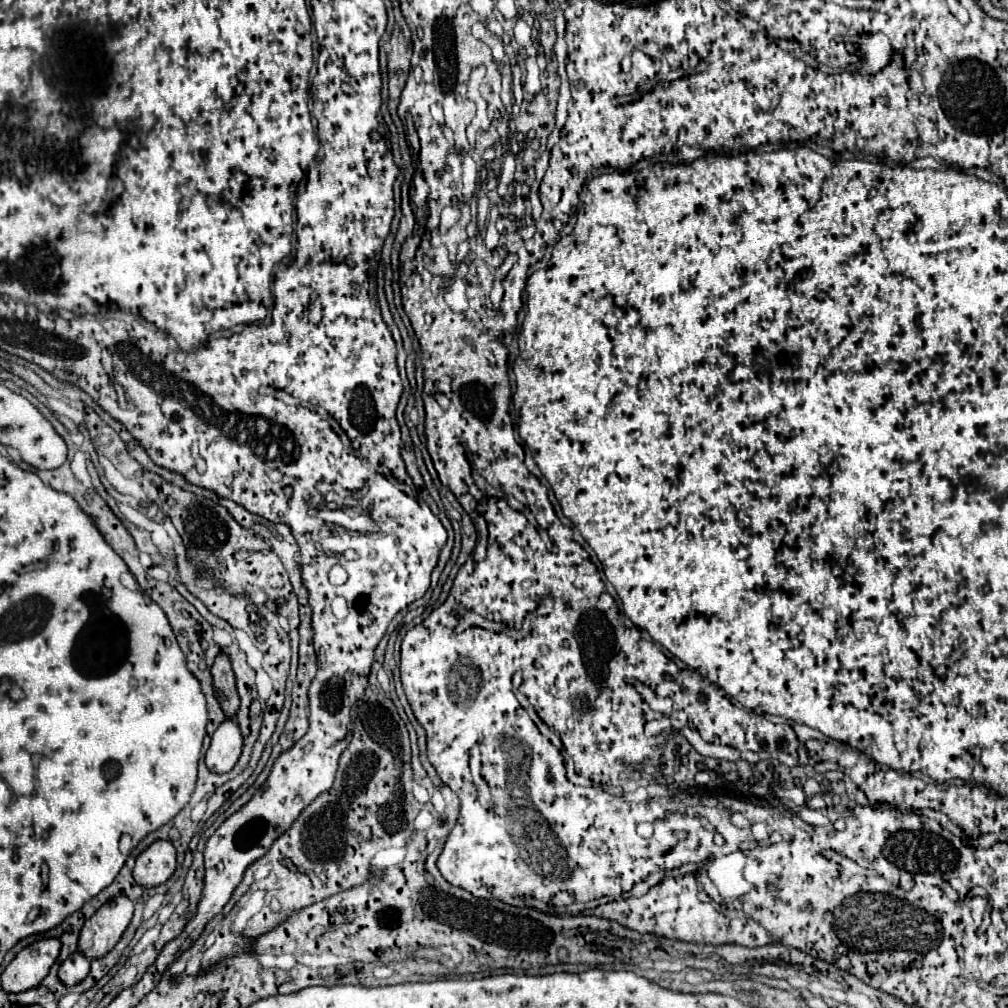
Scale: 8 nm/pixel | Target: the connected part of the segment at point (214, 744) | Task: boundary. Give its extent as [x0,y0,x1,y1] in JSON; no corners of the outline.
[205,720,243,774]

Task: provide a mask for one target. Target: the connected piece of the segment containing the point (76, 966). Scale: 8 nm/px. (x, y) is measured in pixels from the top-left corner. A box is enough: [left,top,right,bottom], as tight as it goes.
[59,952,89,986]

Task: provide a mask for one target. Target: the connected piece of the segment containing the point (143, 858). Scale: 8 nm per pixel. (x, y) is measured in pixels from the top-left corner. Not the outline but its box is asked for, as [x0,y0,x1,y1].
[133,840,175,888]

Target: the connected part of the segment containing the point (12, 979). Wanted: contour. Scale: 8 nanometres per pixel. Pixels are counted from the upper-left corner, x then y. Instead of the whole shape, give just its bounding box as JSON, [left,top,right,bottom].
[1,938,61,994]

